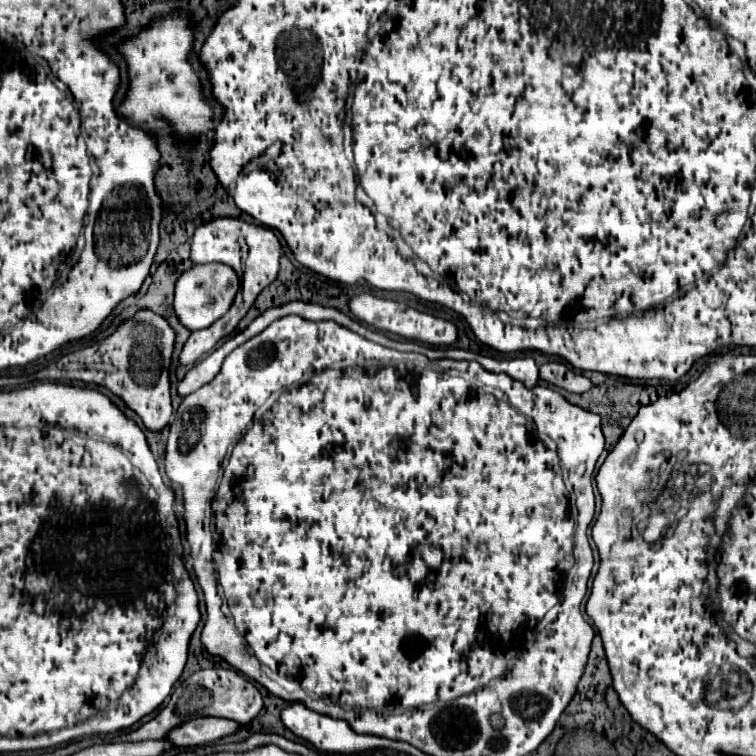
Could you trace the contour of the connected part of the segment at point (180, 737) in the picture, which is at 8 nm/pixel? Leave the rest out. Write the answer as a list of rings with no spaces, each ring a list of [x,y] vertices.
[[[194,718],[184,722],[184,726],[176,726],[176,730],[172,730],[172,734],[168,734],[164,740],[170,740],[176,748],[194,748],[228,736],[238,728],[240,724],[228,722],[224,718]]]

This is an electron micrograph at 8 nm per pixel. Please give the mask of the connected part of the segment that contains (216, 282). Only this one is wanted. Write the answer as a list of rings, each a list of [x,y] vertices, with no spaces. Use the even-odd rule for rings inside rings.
[[[194,264],[190,270],[186,270],[178,282],[176,282],[176,292],[174,292],[174,312],[184,328],[190,332],[202,330],[212,326],[218,318],[222,318],[238,292],[238,276],[230,266],[224,264]]]

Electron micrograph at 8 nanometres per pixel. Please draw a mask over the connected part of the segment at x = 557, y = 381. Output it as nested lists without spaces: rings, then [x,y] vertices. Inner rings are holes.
[[[546,362],[546,364],[542,364],[540,366],[540,380],[548,382],[552,386],[558,386],[562,390],[576,392],[576,394],[584,394],[586,390],[592,388],[592,382],[586,376],[576,374],[572,368],[568,368],[562,362]]]

